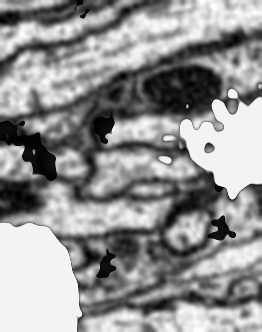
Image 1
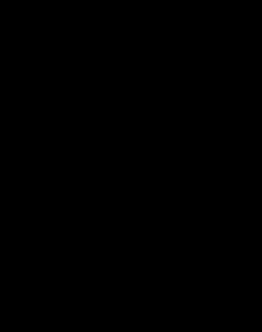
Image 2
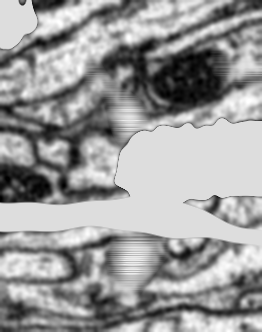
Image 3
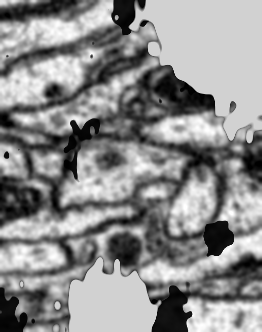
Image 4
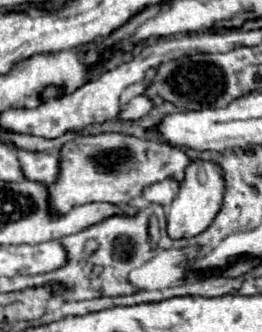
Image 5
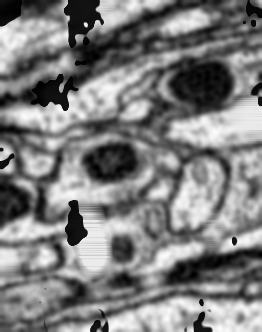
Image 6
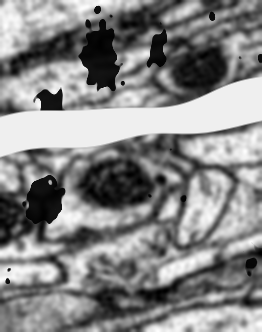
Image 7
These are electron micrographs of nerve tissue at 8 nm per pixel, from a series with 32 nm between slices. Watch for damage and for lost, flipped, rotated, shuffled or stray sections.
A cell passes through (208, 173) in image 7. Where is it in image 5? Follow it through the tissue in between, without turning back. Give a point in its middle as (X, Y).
(201, 194)

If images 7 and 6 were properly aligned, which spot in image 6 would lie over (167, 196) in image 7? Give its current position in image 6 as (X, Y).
(159, 177)

